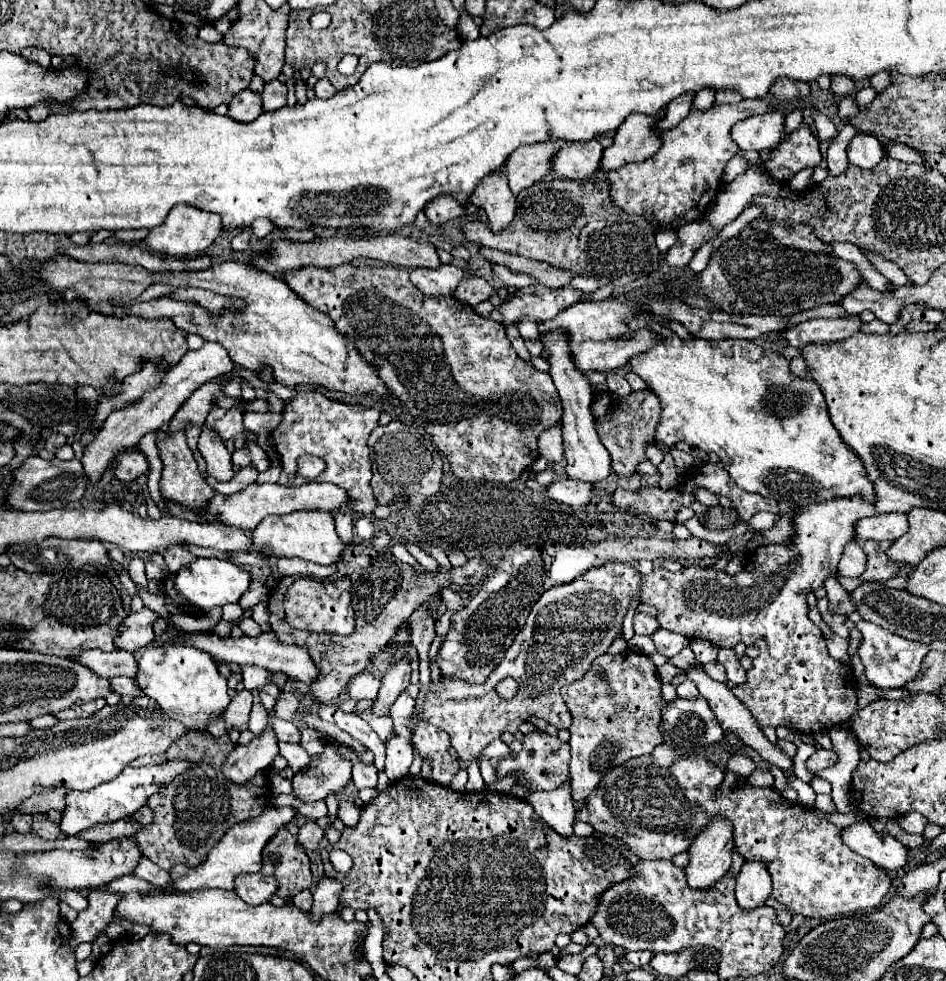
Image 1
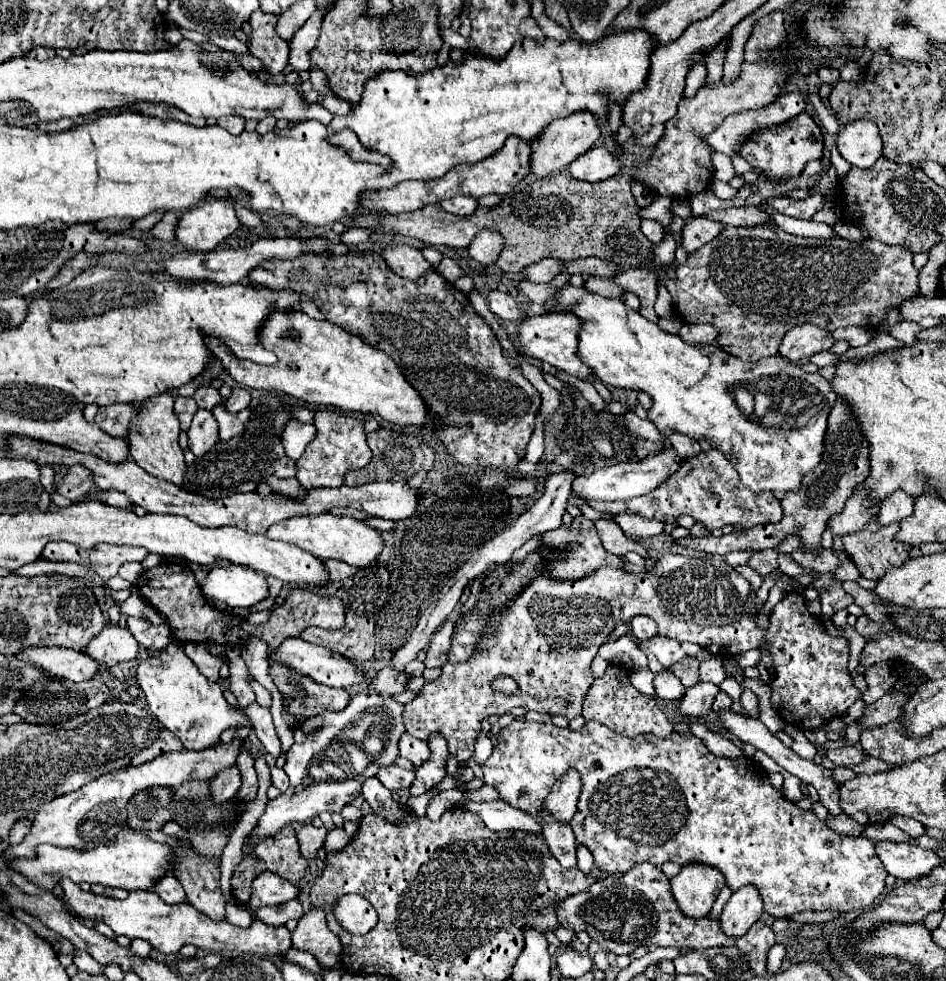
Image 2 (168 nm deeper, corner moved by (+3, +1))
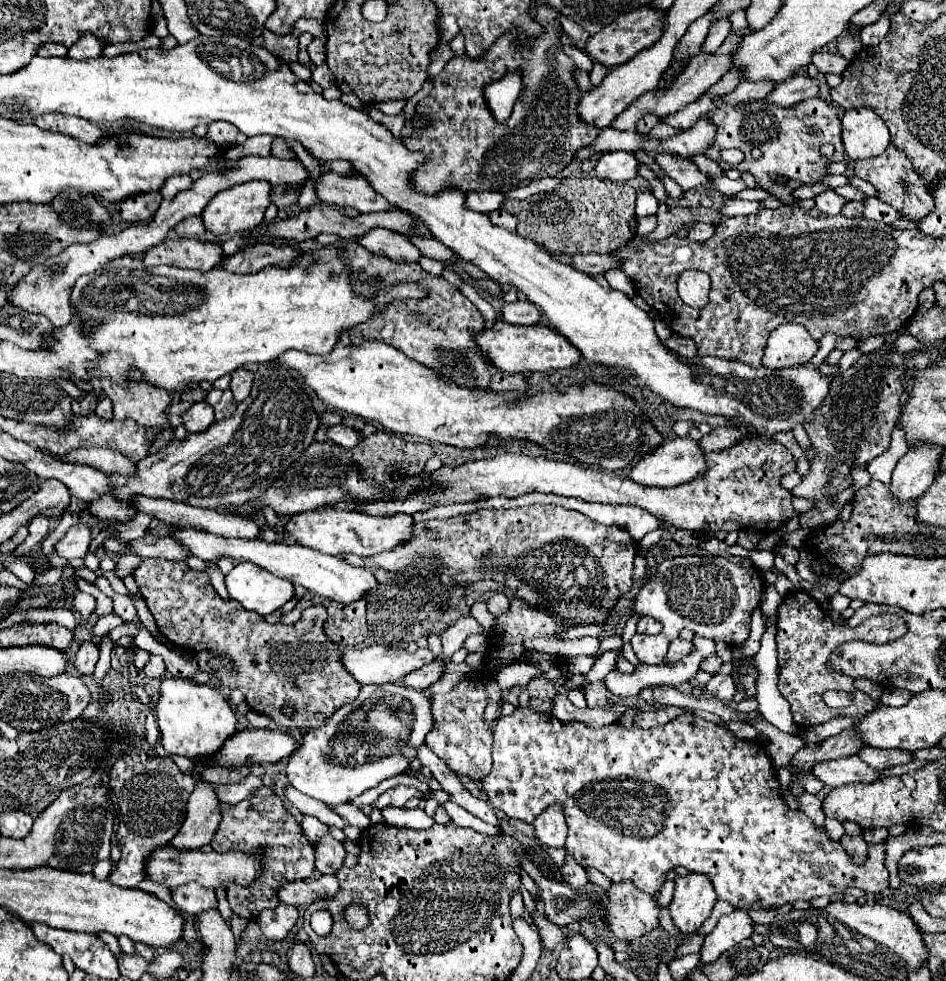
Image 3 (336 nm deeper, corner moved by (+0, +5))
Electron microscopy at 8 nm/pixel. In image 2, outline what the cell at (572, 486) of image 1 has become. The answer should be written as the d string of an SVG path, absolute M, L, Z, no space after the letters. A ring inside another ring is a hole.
M673 447L663 449L661 453L649 455L645 459L633 459L633 461L625 461L625 463L617 463L611 467L603 467L597 469L595 473L591 473L589 477L577 477L573 481L573 493L581 499L595 499L595 501L627 501L631 497L639 497L645 495L653 489L657 489L661 483L665 483L679 467L681 467L681 457Z

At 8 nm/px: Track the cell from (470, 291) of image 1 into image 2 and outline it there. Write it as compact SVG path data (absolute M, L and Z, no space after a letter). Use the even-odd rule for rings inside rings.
M491 291L487 295L487 303L489 309L499 317L499 319L507 319L507 321L517 321L521 311L515 303L515 299L509 293L501 293L501 291Z

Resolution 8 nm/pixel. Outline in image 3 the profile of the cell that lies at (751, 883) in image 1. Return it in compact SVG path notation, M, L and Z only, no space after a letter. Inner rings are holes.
M736 909L730 915L720 917L714 931L710 935L706 935L706 939L702 943L700 963L710 963L720 953L724 953L730 947L734 947L736 943L740 943L742 939L748 939L752 935L752 925L754 923L750 919L750 911Z

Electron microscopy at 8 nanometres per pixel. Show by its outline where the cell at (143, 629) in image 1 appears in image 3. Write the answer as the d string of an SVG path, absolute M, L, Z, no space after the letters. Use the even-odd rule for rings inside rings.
M84 641L74 657L74 667L80 673L92 673L98 663L98 657L100 657L100 645L94 641Z

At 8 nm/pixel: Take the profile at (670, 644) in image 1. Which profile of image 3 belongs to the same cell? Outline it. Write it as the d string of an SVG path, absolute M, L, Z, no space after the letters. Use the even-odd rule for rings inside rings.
M674 639L668 647L668 653L666 653L666 661L674 663L678 659L682 659L684 655L688 655L692 651L692 643L690 641L682 641L682 639Z

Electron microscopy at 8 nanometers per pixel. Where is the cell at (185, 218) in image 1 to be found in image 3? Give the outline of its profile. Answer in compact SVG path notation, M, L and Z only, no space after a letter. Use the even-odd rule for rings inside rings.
M248 181L248 183L234 185L226 191L220 191L218 195L214 195L214 199L202 211L202 221L204 221L206 231L214 237L242 235L246 231L252 231L264 219L264 211L268 205L270 205L270 183Z

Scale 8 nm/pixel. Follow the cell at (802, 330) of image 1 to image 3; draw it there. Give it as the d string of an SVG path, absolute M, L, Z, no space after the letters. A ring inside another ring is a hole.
M784 323L778 327L770 337L764 351L762 365L770 369L784 369L784 367L798 367L808 363L820 343L802 327L794 323Z

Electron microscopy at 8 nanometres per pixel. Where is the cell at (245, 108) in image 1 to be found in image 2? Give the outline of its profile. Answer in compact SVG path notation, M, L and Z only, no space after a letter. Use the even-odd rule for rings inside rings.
M231 115L231 117L219 117L217 125L223 127L223 129L227 129L231 135L241 135L243 127L245 127L245 119L239 119L235 115Z

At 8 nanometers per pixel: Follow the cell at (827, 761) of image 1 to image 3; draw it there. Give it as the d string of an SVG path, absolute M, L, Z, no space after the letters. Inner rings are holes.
M866 747L866 751L860 749L856 755L874 769L886 769L886 767L902 765L902 763L908 763L912 759L908 751L898 751L898 749L878 751L878 747Z

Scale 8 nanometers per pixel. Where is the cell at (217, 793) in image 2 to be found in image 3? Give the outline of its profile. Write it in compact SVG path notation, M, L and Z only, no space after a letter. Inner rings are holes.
M200 779L188 799L186 821L182 823L170 845L178 849L198 849L202 845L208 845L220 819L220 799L214 791L214 785L206 779Z

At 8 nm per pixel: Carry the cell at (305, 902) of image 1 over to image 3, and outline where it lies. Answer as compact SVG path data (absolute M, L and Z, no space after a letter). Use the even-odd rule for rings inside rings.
M278 905L274 909L266 909L262 911L262 915L258 915L258 925L264 933L266 939L272 939L272 941L280 941L284 939L290 929L296 925L298 921L298 907L290 907L290 905Z

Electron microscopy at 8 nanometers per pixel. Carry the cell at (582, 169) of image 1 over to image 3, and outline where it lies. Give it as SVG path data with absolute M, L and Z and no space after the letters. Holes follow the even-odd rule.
M612 151L606 155L600 155L594 165L594 175L600 179L608 179L614 183L624 183L632 177L636 177L636 157L634 153L626 151Z

